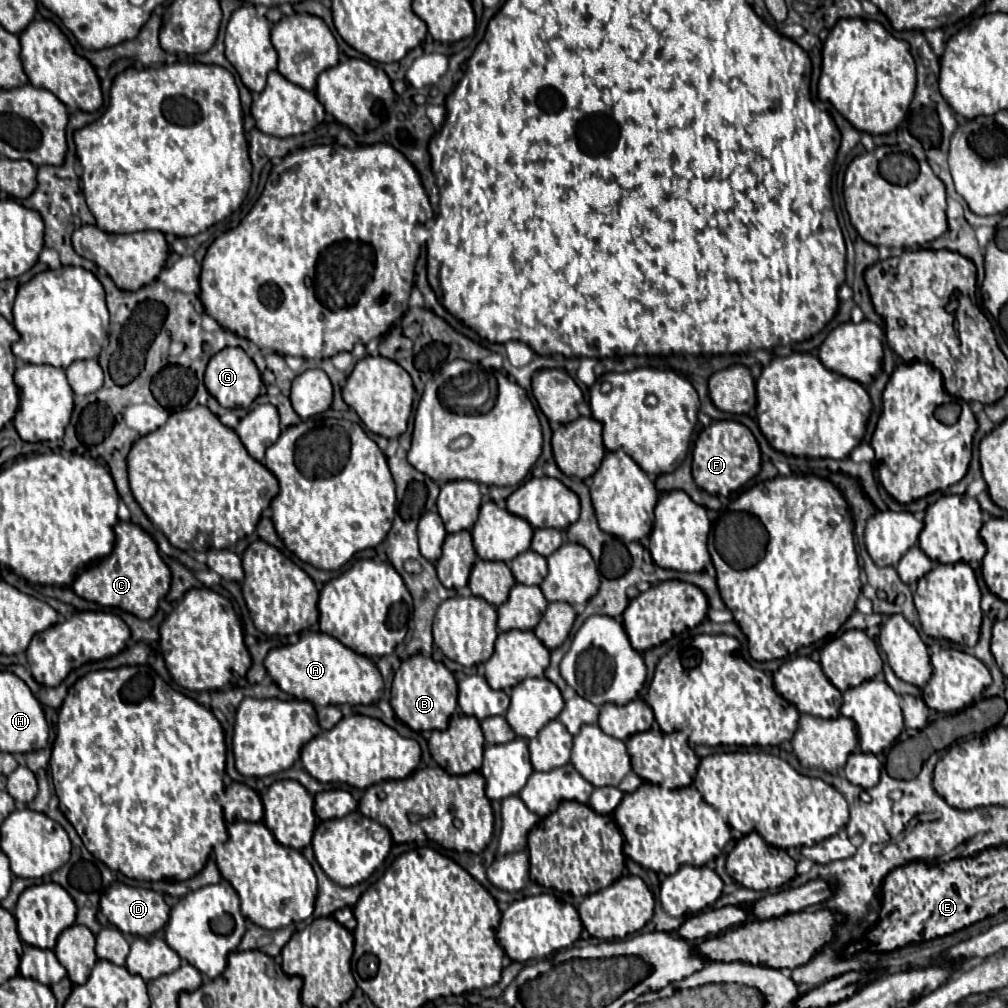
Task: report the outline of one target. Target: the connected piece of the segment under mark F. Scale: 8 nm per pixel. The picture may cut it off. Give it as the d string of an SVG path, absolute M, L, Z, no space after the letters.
M715 421L701 431L693 449L693 479L711 495L729 495L759 473L761 453L753 433L737 421Z

